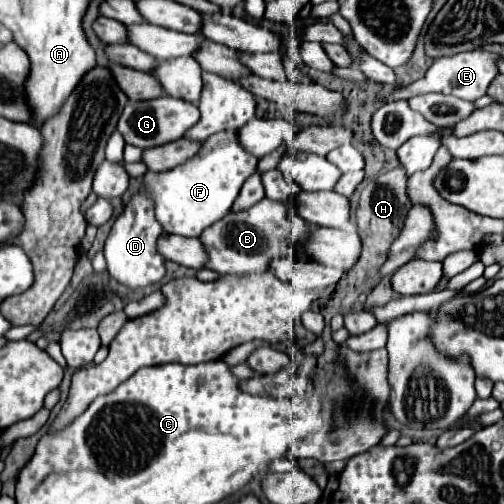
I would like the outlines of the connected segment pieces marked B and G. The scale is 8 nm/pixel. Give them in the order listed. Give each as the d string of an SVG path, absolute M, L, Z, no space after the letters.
M262 199L250 209L228 213L214 225L206 227L200 235L200 243L208 253L206 269L218 271L220 275L234 275L234 273L258 273L268 271L268 263L282 253L294 253L294 245L304 241L308 235L308 223L298 217L286 215L288 205L282 201Z
M164 95L152 101L128 101L122 113L122 119L118 121L118 131L126 143L140 149L148 149L148 147L158 147L184 137L184 133L190 127L194 127L198 119L200 119L200 111L196 105Z

